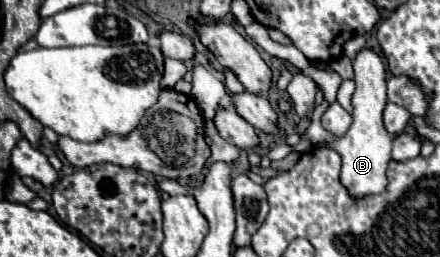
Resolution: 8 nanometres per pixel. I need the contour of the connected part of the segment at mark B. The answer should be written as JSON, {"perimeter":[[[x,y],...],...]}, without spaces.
{"perimeter":[[[370,48],[362,50],[356,60],[354,60],[354,82],[356,82],[356,92],[352,96],[352,126],[348,132],[334,140],[334,142],[320,142],[316,144],[318,148],[332,148],[340,154],[342,158],[342,172],[340,172],[340,182],[348,190],[352,198],[364,198],[364,196],[374,196],[382,194],[386,190],[386,168],[390,162],[390,150],[392,150],[392,136],[384,130],[382,124],[382,110],[386,106],[386,68],[376,52]]]}

